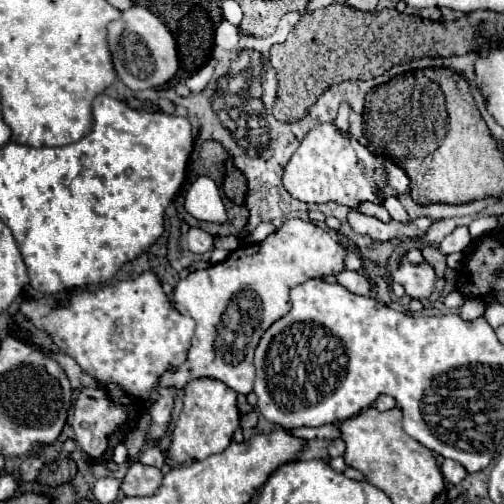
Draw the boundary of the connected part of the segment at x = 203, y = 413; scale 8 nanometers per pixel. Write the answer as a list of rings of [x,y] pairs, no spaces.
[[[209,378],[191,380],[185,386],[183,410],[181,410],[179,422],[173,430],[173,442],[169,446],[169,458],[175,464],[189,464],[193,460],[203,460],[211,454],[223,452],[231,444],[237,428],[239,428],[237,392],[219,380],[209,380]]]

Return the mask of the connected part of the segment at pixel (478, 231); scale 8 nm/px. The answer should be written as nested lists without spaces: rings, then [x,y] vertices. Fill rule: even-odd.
[[[477,218],[477,220],[473,220],[471,226],[469,226],[471,238],[473,238],[473,240],[479,240],[479,238],[483,238],[485,234],[489,234],[495,226],[497,226],[497,218]]]

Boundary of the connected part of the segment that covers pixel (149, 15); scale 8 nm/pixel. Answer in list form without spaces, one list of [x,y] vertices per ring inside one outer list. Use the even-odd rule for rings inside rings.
[[[131,6],[121,14],[119,20],[107,26],[107,44],[117,76],[127,88],[135,92],[169,82],[179,68],[175,40],[171,32],[153,12],[141,6]]]

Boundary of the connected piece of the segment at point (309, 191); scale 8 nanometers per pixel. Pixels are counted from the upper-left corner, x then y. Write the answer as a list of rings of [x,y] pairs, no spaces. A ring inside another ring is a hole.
[[[321,122],[305,134],[297,152],[285,166],[283,184],[285,190],[301,202],[337,202],[349,208],[357,208],[361,202],[383,204],[385,198],[403,196],[411,190],[411,180],[407,178],[405,170],[401,170],[389,156],[387,160],[381,160],[381,156],[371,154],[355,138],[349,138],[347,134],[339,132],[331,122]]]

